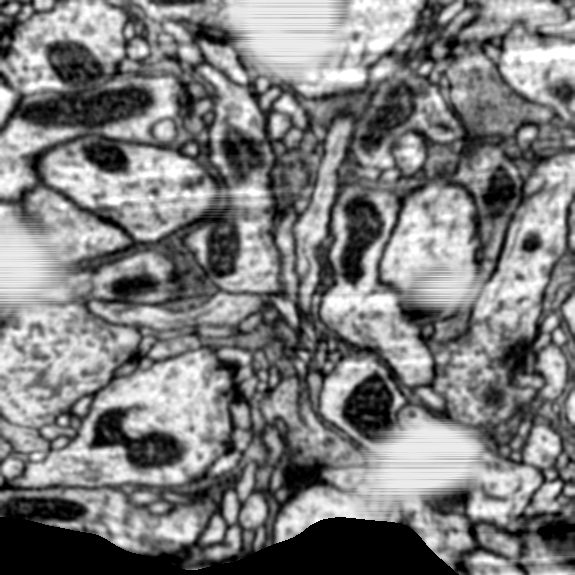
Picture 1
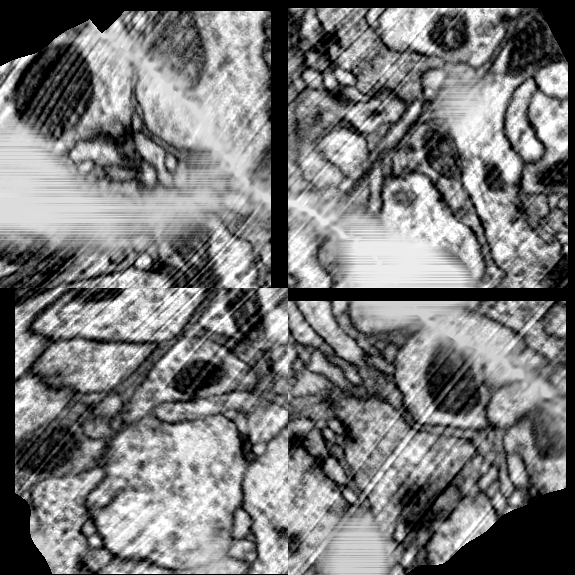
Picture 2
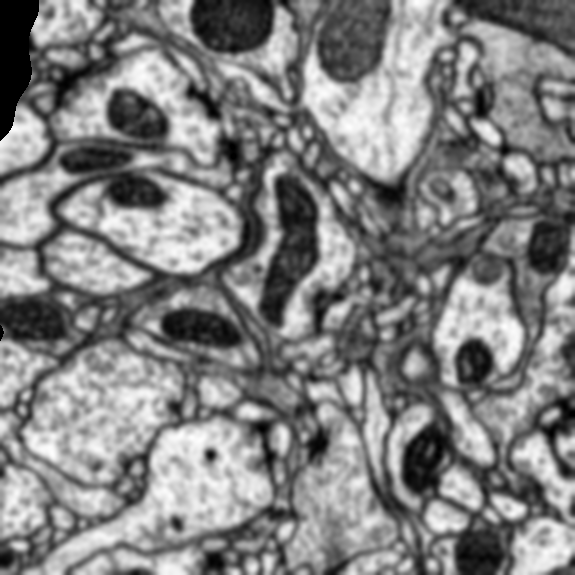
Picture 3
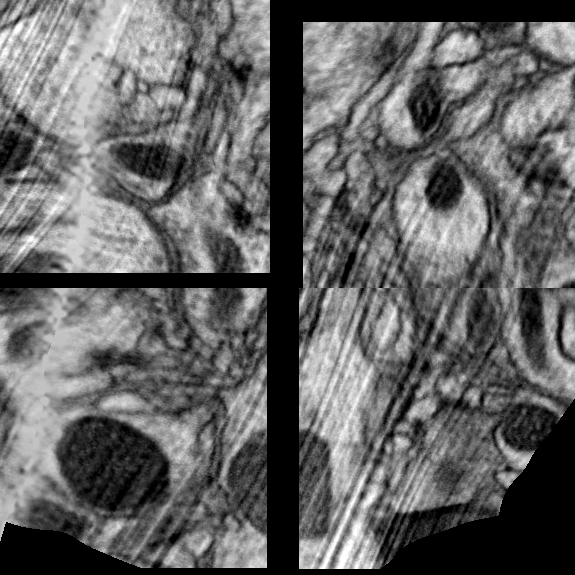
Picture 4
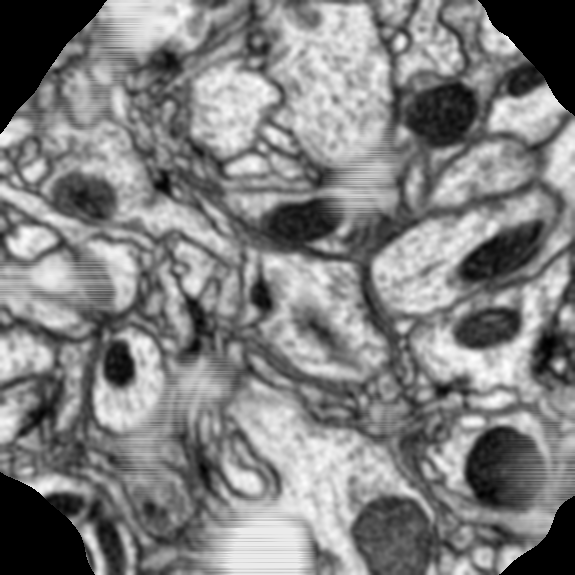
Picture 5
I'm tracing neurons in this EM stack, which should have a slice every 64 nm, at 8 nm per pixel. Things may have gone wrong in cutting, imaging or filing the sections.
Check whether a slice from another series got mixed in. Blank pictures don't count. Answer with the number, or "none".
none

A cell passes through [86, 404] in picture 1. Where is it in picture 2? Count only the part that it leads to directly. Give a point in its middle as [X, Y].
[242, 520]

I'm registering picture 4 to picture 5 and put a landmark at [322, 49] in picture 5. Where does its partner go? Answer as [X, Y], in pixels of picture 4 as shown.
[55, 54]

